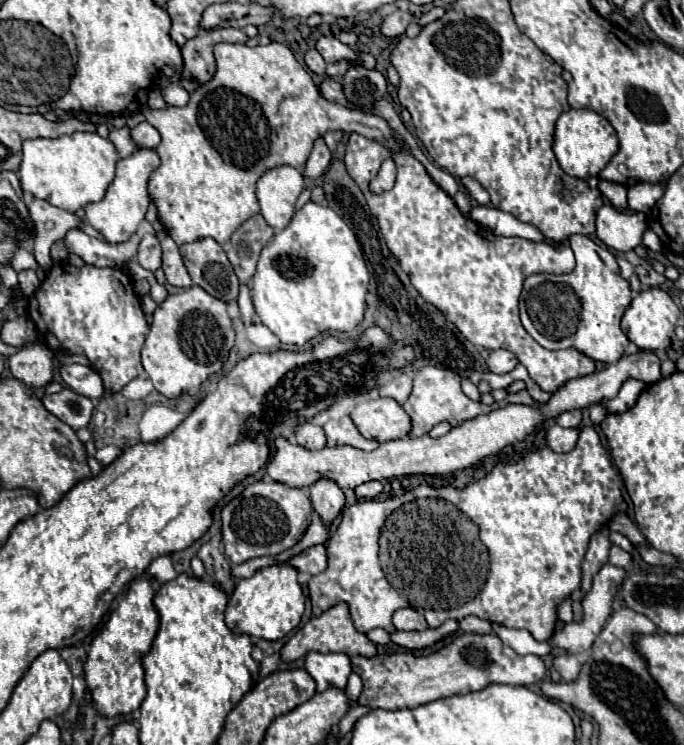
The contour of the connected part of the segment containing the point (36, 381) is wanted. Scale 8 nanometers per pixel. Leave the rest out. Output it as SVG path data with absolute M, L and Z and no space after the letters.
M40 342L20 348L8 358L7 364L12 376L26 386L44 388L48 382L52 382L54 354Z

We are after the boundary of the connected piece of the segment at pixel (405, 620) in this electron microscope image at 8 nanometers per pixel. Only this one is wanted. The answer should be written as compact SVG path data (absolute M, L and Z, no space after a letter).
M400 608L394 612L394 626L396 630L426 630L428 624L426 624L426 618L416 612L414 608Z

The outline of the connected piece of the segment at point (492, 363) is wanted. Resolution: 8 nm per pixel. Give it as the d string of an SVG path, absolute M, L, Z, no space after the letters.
M492 350L488 360L486 360L490 372L494 374L506 374L506 372L512 372L516 366L518 366L518 360L512 352L508 350Z

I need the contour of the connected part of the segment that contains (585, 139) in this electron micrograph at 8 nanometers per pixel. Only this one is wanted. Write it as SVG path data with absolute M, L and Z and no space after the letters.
M578 108L564 112L556 122L554 132L554 146L552 146L556 160L560 168L574 178L590 178L598 176L598 172L608 164L608 160L618 150L618 136L610 122L600 116L598 112L592 112L590 108Z

